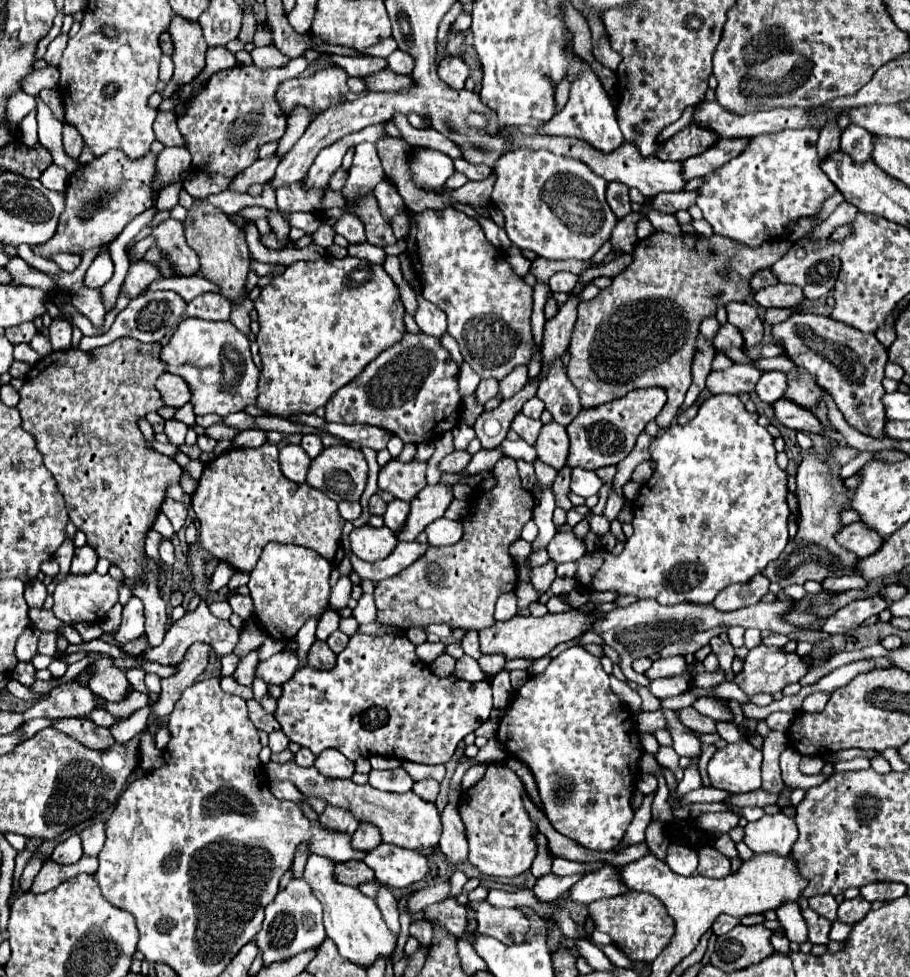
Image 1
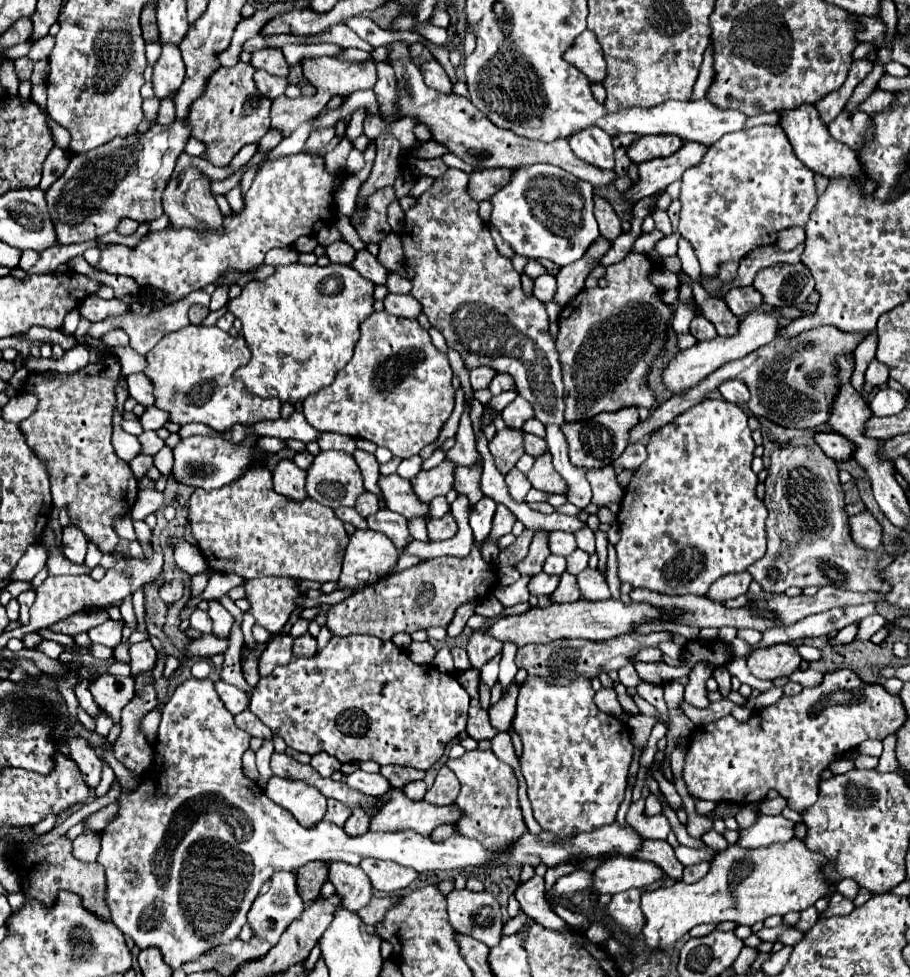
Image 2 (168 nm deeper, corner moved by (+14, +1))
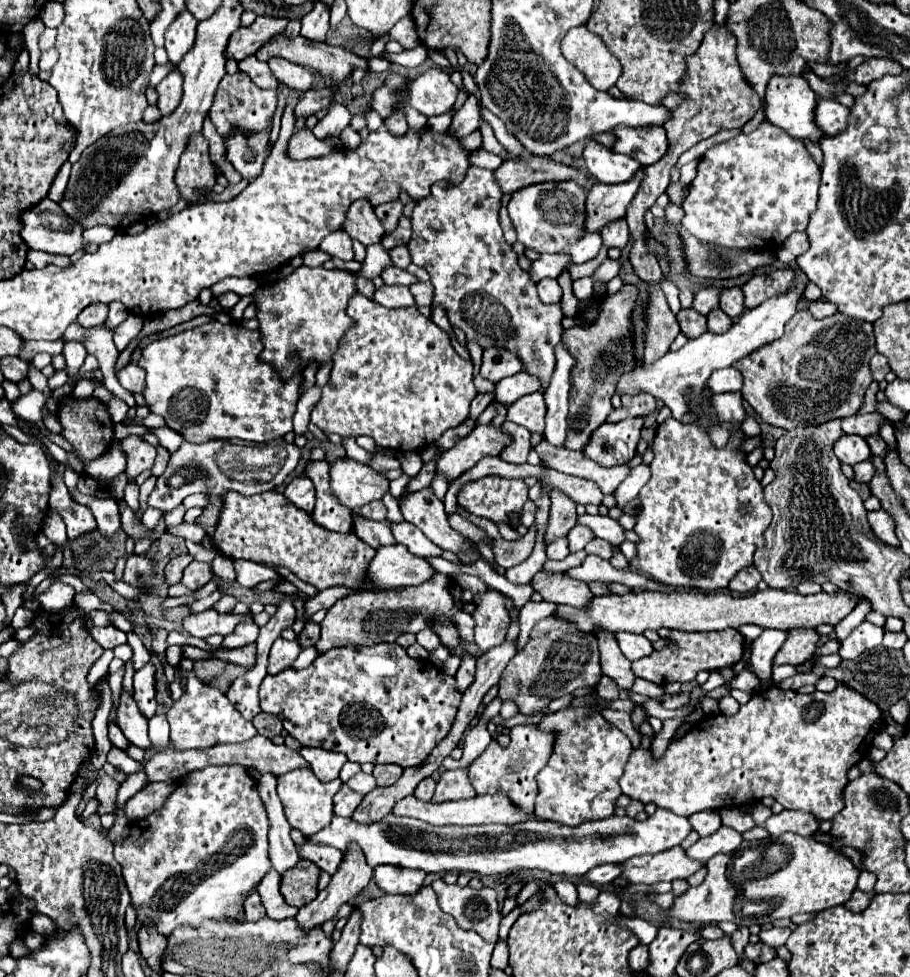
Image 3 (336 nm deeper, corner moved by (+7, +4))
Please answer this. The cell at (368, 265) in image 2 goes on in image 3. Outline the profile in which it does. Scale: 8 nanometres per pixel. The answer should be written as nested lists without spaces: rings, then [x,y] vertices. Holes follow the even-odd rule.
[[[387,267],[383,273],[381,273],[381,279],[387,283],[387,285],[413,285],[417,283],[417,277],[399,269],[399,267]]]

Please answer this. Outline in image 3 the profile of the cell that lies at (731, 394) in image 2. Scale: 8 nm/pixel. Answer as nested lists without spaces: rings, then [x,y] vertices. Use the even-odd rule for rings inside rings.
[[[725,367],[715,373],[711,373],[707,387],[713,393],[729,393],[729,391],[741,391],[743,387],[743,377],[735,367]]]

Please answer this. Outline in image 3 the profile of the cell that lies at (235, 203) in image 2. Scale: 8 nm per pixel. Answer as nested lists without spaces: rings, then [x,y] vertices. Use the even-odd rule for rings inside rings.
[[[271,127],[255,135],[231,135],[225,139],[225,157],[243,177],[261,175],[263,163],[269,157]]]

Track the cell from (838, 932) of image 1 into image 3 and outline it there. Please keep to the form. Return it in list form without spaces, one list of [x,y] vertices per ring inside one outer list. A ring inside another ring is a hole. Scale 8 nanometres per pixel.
[[[773,927],[769,931],[761,931],[759,939],[761,939],[761,943],[765,943],[769,947],[781,947],[781,945],[785,945],[785,941],[787,941],[789,935],[791,935],[791,929],[787,929],[787,927],[785,929]]]

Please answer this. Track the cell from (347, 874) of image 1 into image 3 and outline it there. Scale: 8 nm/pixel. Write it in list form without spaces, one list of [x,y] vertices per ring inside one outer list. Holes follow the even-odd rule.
[[[301,859],[297,867],[287,871],[287,875],[281,875],[279,891],[287,901],[287,905],[303,907],[315,899],[317,879],[319,879],[319,867],[311,861]]]

